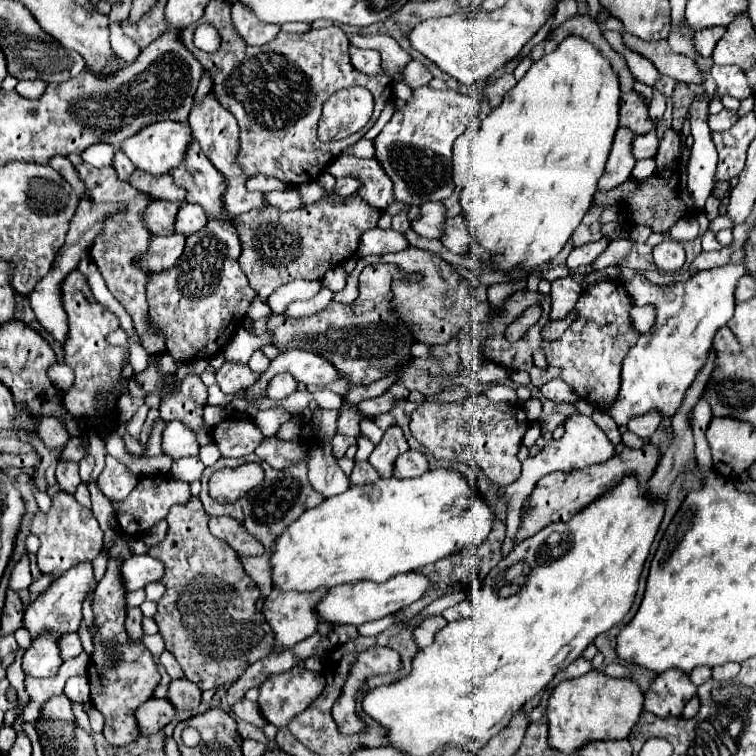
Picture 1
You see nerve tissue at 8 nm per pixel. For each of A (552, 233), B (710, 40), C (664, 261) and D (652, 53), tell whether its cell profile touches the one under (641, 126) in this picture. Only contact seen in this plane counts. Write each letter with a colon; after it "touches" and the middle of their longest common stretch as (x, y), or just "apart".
A: touches (618, 110)
B: apart
C: apart
D: apart

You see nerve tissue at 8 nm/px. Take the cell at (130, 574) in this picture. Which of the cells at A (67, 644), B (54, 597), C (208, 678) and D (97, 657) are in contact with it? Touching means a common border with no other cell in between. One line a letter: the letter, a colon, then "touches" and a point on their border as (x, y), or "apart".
A: apart
B: apart
C: touches (160, 562)
D: touches (121, 577)

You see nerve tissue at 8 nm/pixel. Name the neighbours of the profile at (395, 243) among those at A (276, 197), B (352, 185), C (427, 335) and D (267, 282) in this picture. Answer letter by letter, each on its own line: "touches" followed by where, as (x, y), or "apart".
A: apart
B: apart
C: touches (383, 254)
D: touches (361, 236)

